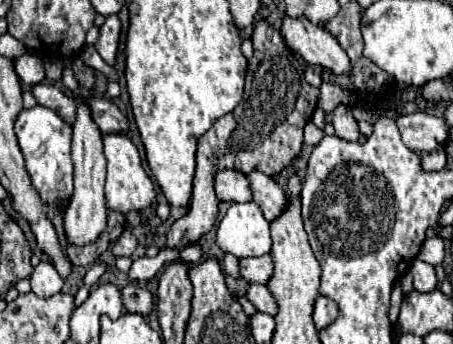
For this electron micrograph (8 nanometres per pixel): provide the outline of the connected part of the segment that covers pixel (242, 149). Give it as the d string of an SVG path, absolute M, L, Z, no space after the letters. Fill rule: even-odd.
M259 20L253 30L253 58L249 60L245 96L233 112L217 120L197 144L197 168L193 178L193 194L187 212L179 216L167 232L167 248L183 250L195 244L203 234L207 234L219 214L219 200L213 188L213 176L221 168L233 168L235 172L249 174L253 170L265 172L267 176L277 176L279 172L291 168L303 148L303 126L311 120L319 88L309 86L303 80L303 66L297 62L293 52L283 40L273 40L273 26Z

